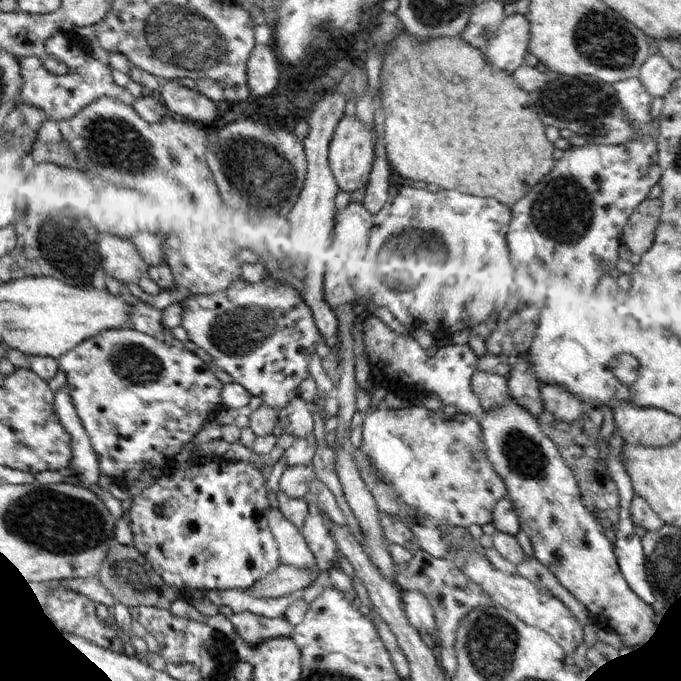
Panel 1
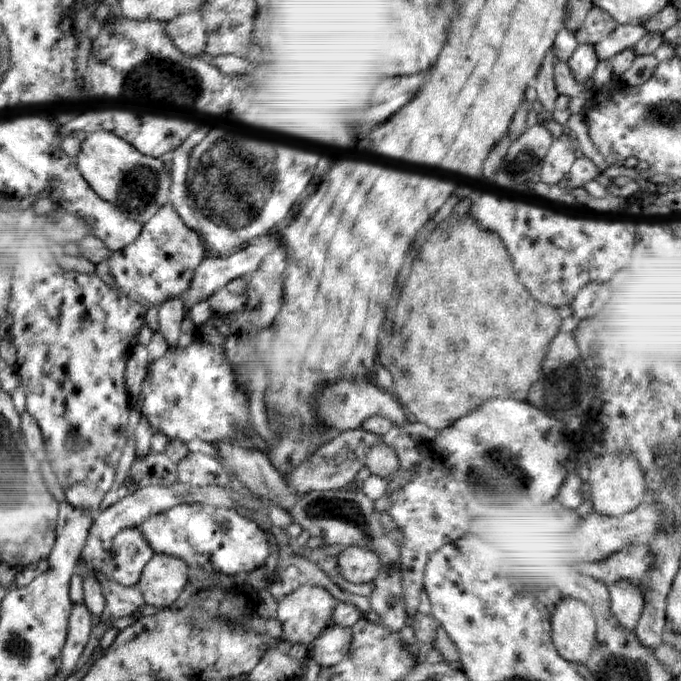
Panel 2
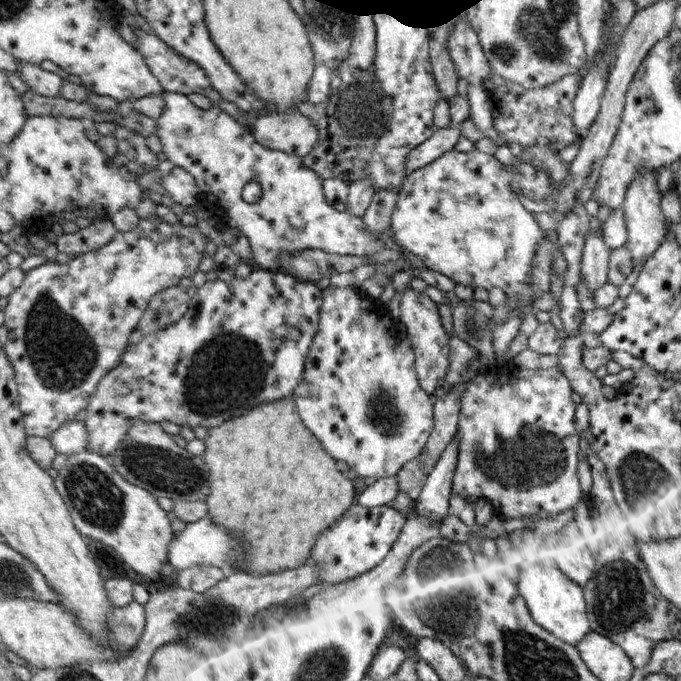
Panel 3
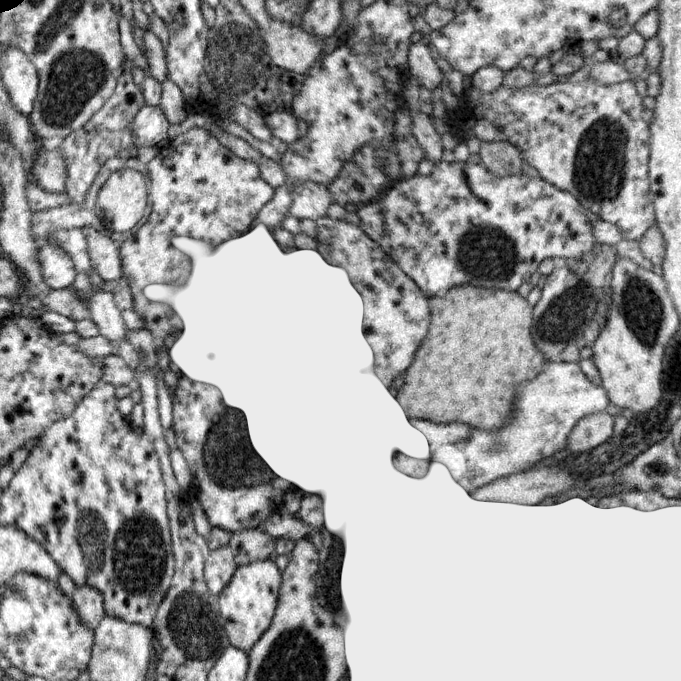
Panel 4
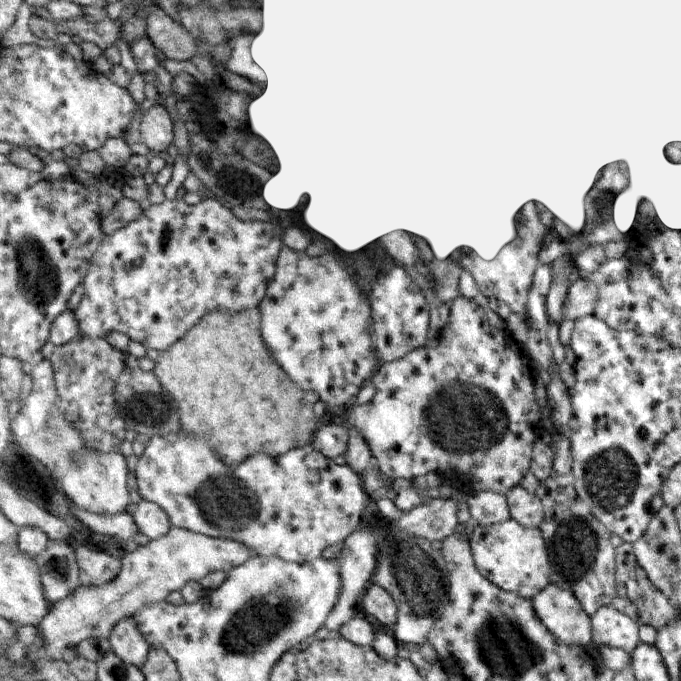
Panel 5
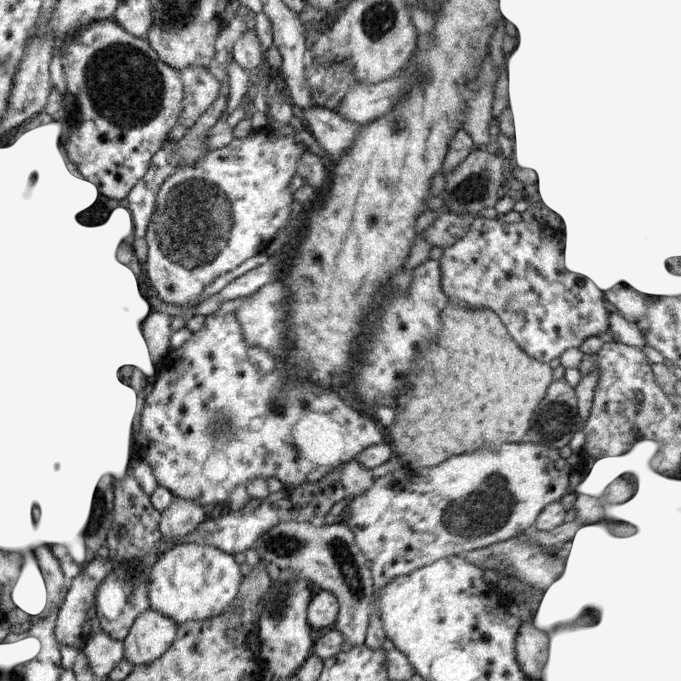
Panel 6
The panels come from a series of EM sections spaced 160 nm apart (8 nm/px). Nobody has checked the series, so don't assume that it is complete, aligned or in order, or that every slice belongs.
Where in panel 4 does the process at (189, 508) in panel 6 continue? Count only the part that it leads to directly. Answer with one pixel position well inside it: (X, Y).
(220, 567)

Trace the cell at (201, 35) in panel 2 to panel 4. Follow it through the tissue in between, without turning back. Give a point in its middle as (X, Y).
(20, 78)

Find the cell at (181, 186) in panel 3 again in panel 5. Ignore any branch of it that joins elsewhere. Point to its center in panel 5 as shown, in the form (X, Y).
(155, 129)

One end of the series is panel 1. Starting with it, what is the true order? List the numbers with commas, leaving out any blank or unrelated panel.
1, 3, 4, 5, 6, 2

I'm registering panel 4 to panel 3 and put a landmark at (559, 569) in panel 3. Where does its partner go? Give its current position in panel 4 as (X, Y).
(239, 578)

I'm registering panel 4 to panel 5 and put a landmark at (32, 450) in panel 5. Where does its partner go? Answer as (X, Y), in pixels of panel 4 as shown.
(663, 328)

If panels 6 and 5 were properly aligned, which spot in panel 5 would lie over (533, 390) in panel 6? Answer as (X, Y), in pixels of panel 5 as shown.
(184, 380)

